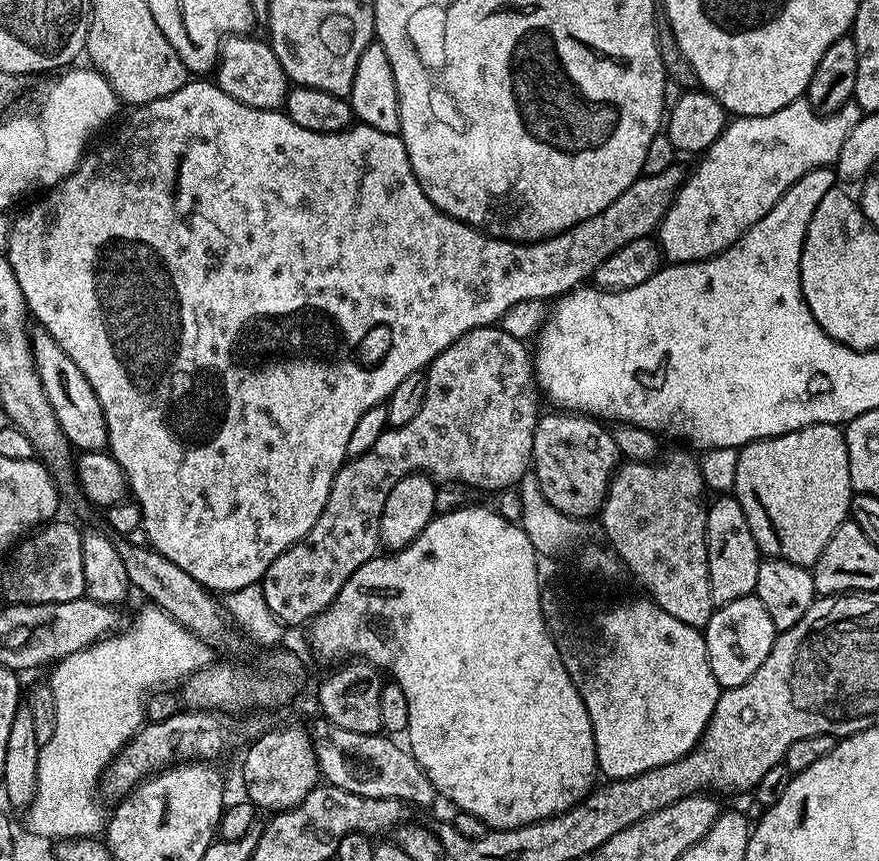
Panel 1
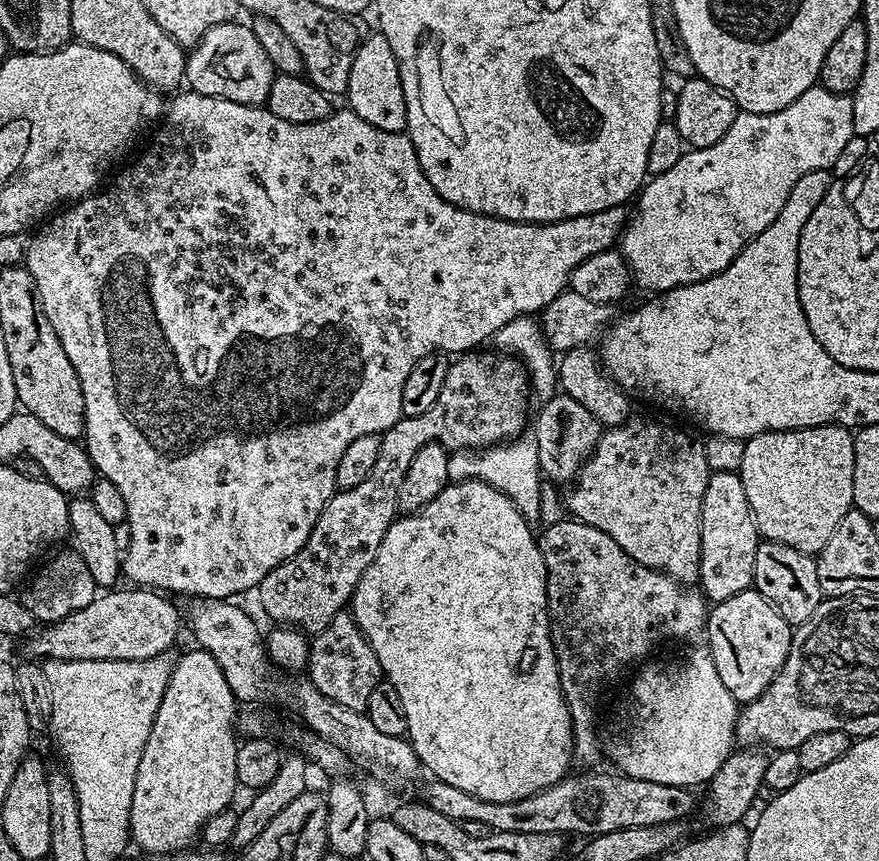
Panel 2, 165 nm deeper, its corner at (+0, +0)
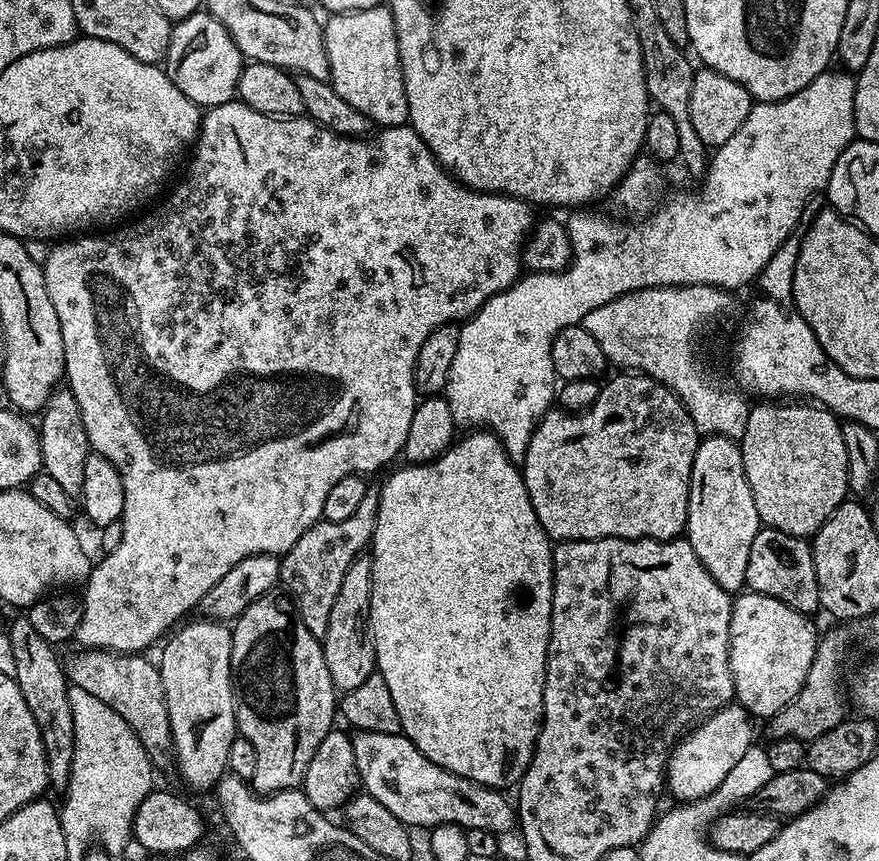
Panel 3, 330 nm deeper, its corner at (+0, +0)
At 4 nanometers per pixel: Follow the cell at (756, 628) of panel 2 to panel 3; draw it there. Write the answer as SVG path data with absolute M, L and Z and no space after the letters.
M748 590L733 599L728 631L728 665L732 671L735 699L743 705L745 712L753 717L775 716L803 690L818 641L818 632L816 634L808 625L808 620L809 617L805 613L786 606L786 602L778 602L778 598L770 598L760 592Z

